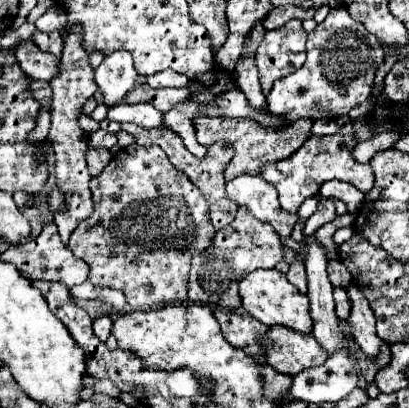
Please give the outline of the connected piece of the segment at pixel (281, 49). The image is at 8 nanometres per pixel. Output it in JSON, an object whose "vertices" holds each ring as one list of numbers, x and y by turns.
{"vertices":[[292,19,282,29,268,31,266,37,262,39,262,45,258,45,256,49,256,67,260,71,262,93,268,95,276,79,294,73,294,69,300,69,304,65,304,61,306,61,306,31,302,29,302,21]]}

